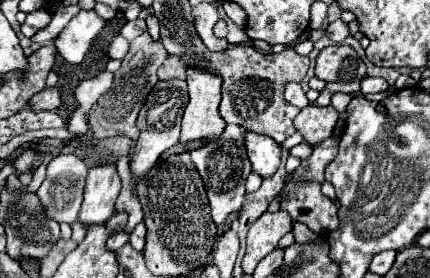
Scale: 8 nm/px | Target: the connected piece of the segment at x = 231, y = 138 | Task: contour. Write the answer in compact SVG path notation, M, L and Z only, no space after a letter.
M227 125L219 137L211 139L199 149L193 149L191 159L205 183L211 219L215 225L221 225L229 213L241 211L245 203L245 179L251 173L251 163L245 151L245 129L241 125Z

